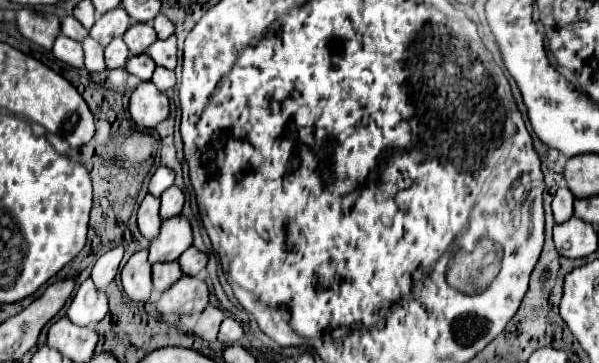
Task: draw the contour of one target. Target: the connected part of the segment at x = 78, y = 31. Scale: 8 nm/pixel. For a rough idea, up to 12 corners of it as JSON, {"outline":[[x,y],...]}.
{"outline":[[74,16],[62,20],[62,34],[82,42],[88,30]]}

